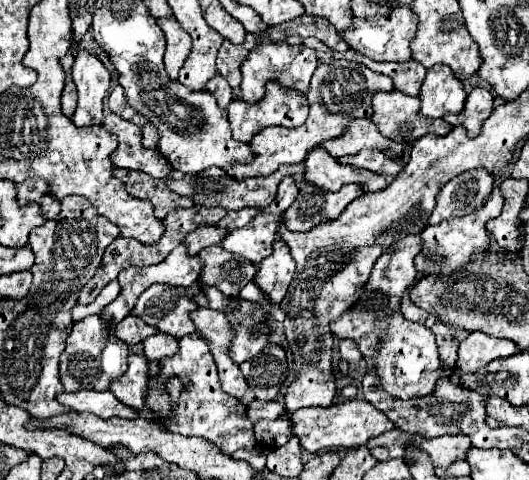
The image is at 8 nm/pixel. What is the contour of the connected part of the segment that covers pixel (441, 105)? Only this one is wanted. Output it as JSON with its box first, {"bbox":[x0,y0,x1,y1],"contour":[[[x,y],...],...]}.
{"bbox":[421,65,465,117],"contour":[[[445,65],[427,69],[421,85],[421,113],[425,117],[443,117],[445,113],[457,113],[465,105],[465,89],[461,81]]]}

